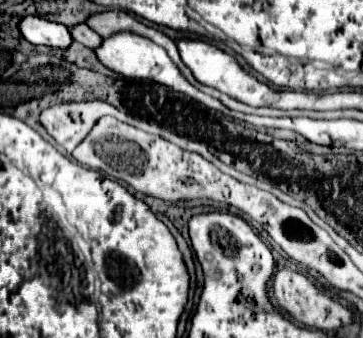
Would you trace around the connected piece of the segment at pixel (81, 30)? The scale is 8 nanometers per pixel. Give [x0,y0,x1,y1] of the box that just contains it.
[69,23,101,49]

